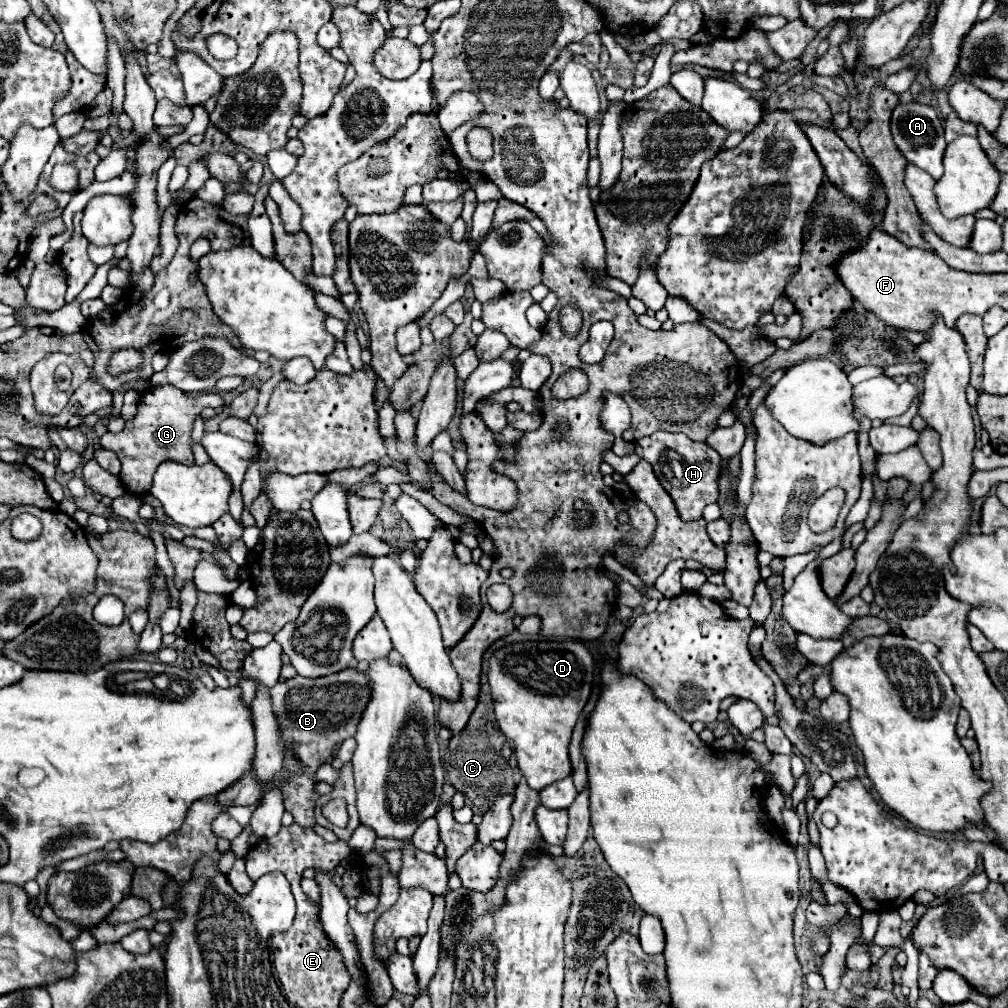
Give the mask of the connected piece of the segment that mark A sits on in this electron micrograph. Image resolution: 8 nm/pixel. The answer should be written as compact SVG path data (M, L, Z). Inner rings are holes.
M902 101L892 111L890 129L892 129L892 137L896 141L896 147L910 163L928 171L934 179L942 177L942 155L946 149L946 139L944 139L942 121L932 105L924 105L918 101L906 101L906 103Z

